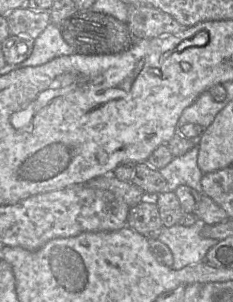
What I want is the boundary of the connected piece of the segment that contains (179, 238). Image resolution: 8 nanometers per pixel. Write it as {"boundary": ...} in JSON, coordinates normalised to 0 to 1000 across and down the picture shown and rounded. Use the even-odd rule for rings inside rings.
{"boundary":[[[845,725],[820,748],[755,742],[695,752],[674,791],[734,828],[747,854],[738,891],[768,894],[876,864],[893,828],[931,805],[931,795],[863,778],[876,745],[867,728]]]}

